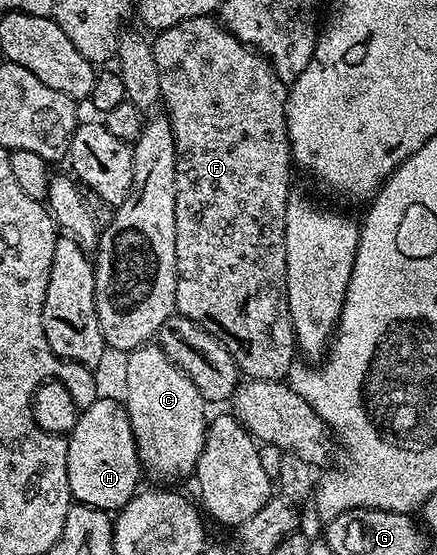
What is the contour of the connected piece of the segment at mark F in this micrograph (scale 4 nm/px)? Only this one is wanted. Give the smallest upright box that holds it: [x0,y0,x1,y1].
[151,16,297,382]

